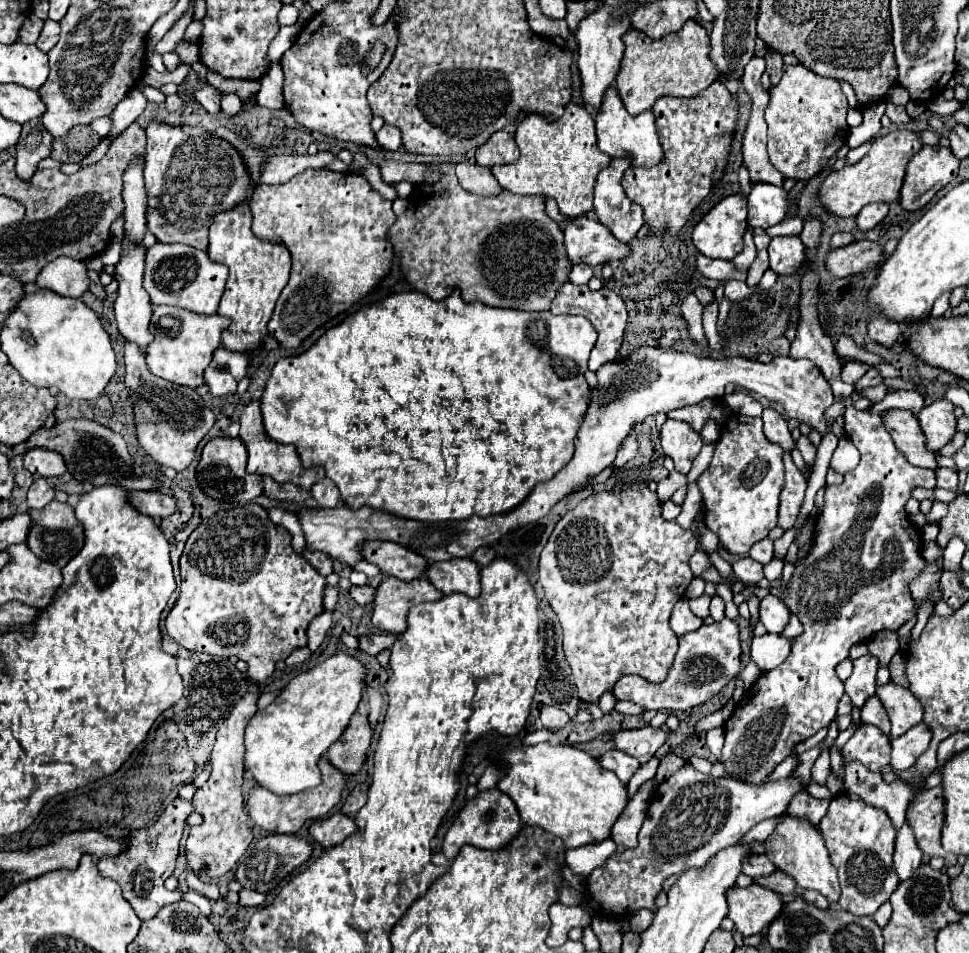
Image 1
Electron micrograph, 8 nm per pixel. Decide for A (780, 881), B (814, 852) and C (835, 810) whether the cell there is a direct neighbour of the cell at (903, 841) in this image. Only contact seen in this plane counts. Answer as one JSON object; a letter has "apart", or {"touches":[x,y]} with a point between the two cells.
{"A":"apart","B":"apart","C":{"touches":[892,859]}}

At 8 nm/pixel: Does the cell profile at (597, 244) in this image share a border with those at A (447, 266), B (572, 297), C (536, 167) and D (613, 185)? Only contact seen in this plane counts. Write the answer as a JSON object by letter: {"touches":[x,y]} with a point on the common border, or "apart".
{"A":{"touches":[565,249]},"B":"apart","C":{"touches":[578,216]},"D":{"touches":[612,232]}}

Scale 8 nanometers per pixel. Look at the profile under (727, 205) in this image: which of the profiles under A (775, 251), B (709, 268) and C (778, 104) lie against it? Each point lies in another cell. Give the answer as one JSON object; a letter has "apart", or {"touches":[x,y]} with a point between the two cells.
{"A":"apart","B":{"touches":[712,257]},"C":"apart"}

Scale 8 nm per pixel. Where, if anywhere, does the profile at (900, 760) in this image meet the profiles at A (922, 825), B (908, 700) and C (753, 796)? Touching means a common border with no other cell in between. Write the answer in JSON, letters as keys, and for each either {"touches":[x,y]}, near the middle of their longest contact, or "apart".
{"A":"apart","B":{"touches":[909,730]},"C":"apart"}

